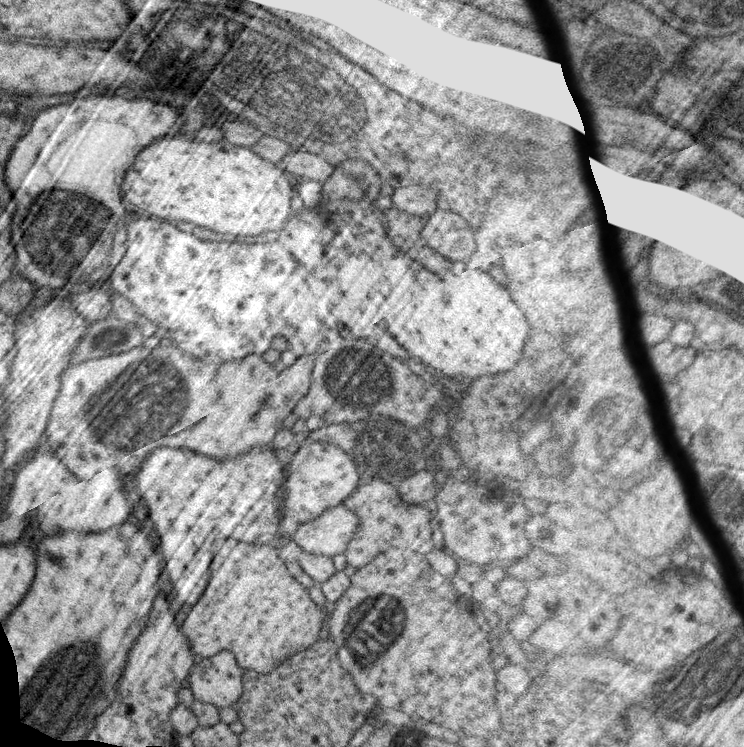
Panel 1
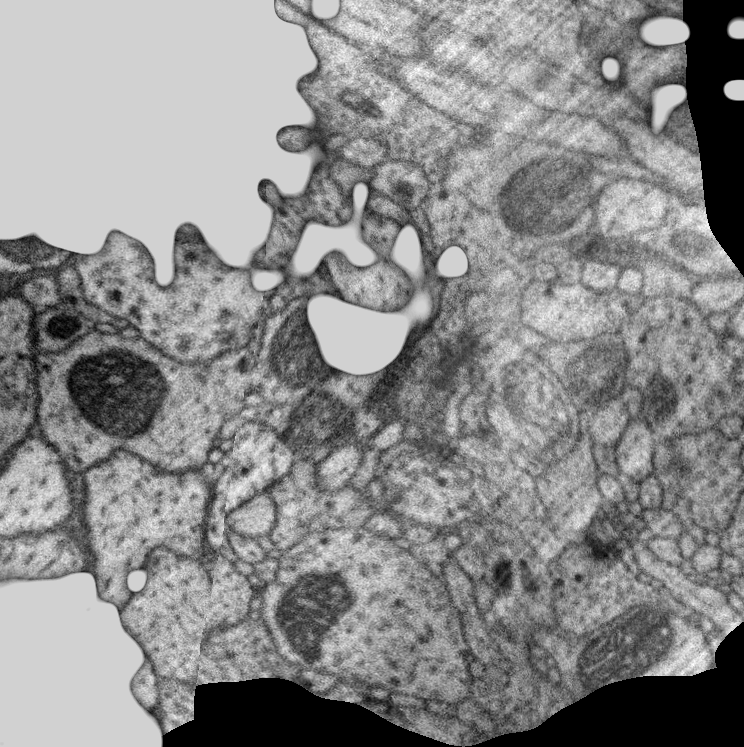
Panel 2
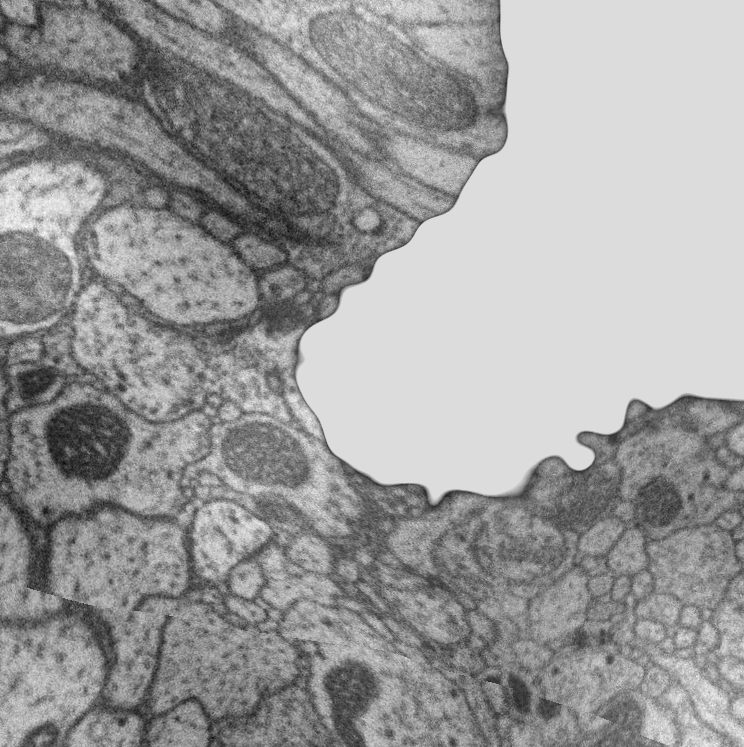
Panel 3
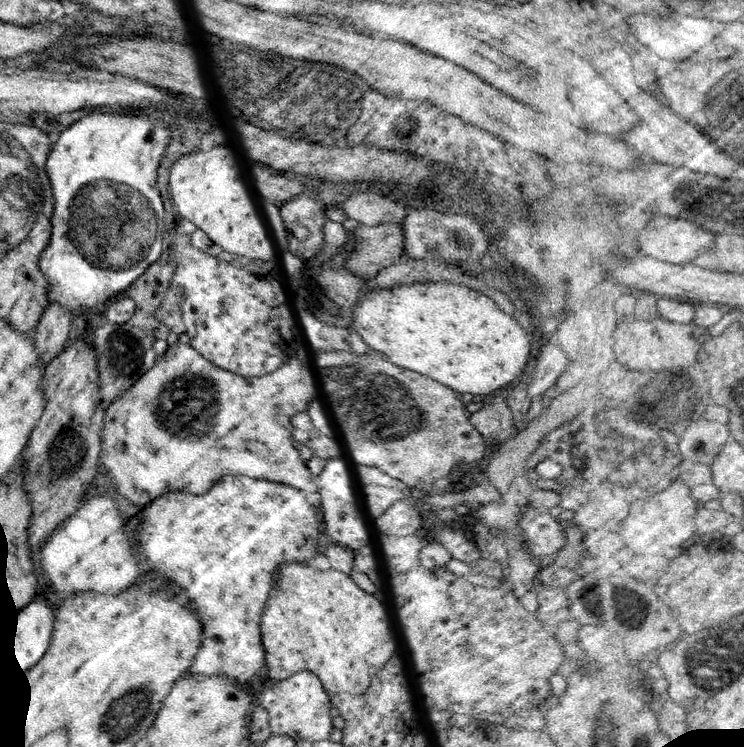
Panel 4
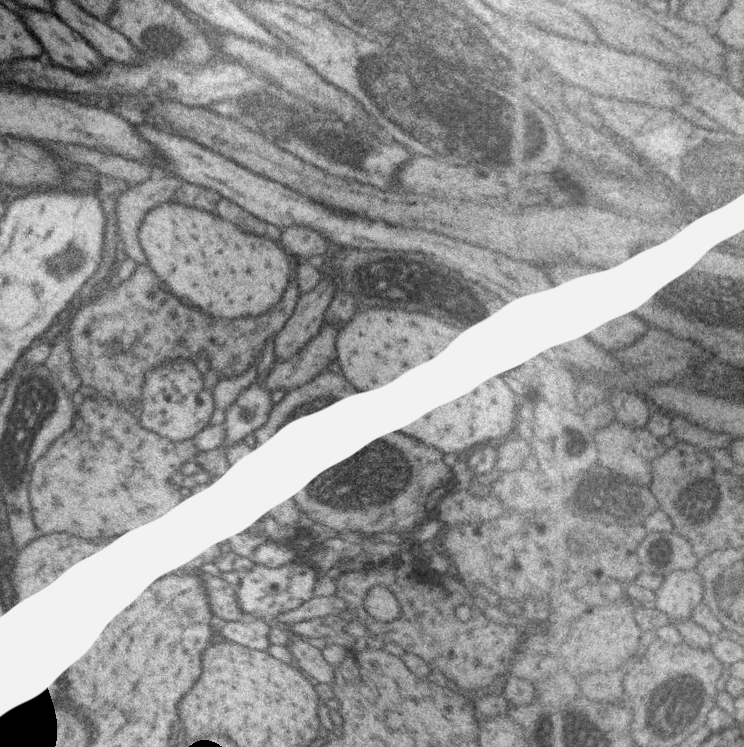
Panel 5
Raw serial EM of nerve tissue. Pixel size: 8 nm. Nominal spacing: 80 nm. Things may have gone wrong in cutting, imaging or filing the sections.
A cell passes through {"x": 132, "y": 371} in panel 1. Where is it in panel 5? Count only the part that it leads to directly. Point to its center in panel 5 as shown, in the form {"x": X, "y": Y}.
{"x": 104, "y": 480}

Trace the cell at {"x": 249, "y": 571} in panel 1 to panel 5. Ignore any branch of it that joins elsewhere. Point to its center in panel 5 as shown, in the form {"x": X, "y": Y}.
{"x": 269, "y": 707}

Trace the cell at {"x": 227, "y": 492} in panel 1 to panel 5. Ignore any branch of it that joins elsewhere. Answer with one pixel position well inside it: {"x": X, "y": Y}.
{"x": 132, "y": 657}

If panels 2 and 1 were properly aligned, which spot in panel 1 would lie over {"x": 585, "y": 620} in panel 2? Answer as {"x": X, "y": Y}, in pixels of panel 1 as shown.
{"x": 665, "y": 651}

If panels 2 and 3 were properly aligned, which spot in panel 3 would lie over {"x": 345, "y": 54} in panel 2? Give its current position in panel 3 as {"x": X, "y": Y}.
{"x": 362, "y": 177}

